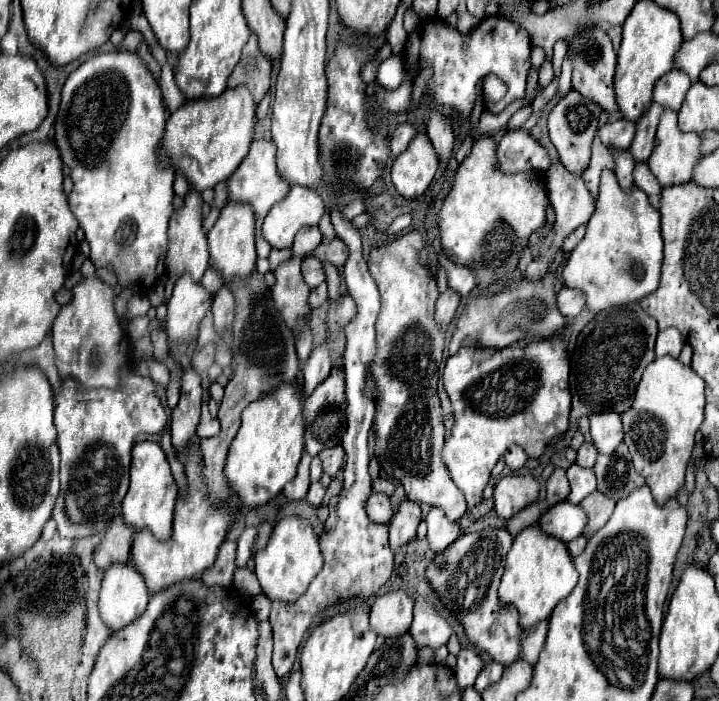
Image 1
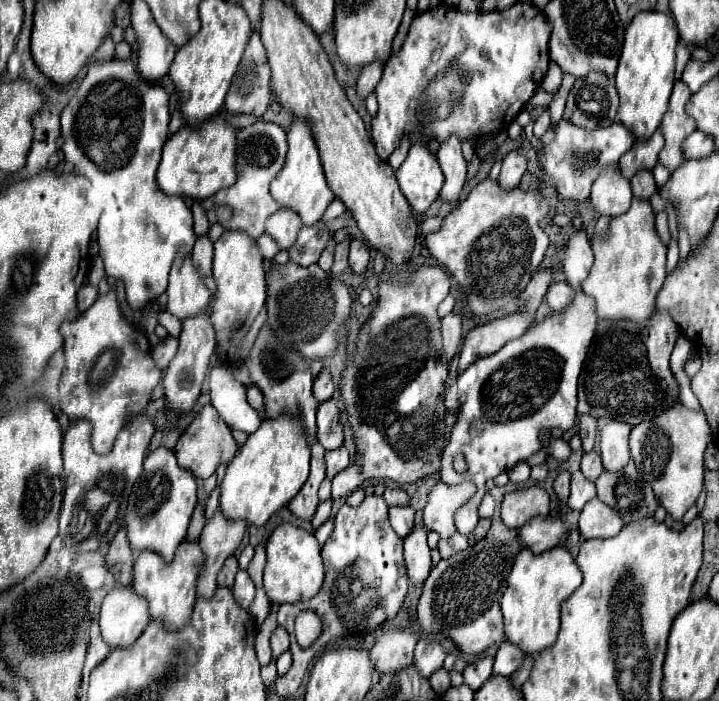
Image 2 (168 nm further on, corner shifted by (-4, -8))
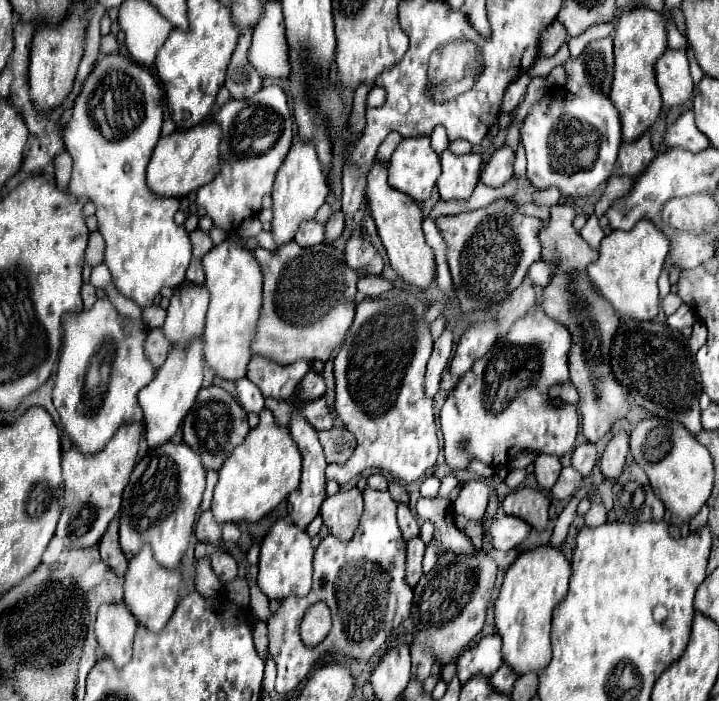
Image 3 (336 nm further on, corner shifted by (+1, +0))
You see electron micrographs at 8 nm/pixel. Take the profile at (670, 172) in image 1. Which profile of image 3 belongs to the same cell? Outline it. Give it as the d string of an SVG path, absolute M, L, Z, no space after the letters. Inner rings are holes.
M666 48L664 54L656 60L654 70L664 106L674 108L690 98L694 82L690 76L690 62L686 56L686 48Z

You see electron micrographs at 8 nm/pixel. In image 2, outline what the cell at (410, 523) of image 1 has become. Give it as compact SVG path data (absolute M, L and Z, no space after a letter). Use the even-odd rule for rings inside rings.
M413 528L409 536L403 538L403 558L407 566L407 576L413 584L423 584L431 570L431 556L427 546L427 532L423 528Z

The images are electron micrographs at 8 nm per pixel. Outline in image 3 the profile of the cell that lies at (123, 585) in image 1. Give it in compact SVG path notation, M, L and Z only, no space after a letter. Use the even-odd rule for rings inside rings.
M104 604L96 618L96 642L106 658L110 658L116 668L122 668L132 654L132 640L138 628L136 618L128 614L124 604Z

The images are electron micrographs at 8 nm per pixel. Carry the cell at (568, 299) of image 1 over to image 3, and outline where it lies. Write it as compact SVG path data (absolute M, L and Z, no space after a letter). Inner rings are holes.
M538 260L534 262L530 268L528 268L528 278L536 284L536 286L546 286L550 280L552 280L552 274L554 274L554 268L544 262L544 260Z

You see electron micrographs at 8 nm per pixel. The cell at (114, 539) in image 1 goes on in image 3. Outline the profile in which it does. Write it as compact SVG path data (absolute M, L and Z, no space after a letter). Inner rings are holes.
M114 518L108 526L108 530L104 532L100 544L100 556L102 560L114 570L114 574L118 576L124 576L126 574L126 568L128 568L128 558L126 554L122 552L120 548L120 542L118 542L118 518Z

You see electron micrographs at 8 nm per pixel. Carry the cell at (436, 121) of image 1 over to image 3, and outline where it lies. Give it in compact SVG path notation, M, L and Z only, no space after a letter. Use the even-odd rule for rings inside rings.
M444 150L440 154L442 176L438 178L438 190L442 200L468 200L478 184L482 158L476 152L452 154Z

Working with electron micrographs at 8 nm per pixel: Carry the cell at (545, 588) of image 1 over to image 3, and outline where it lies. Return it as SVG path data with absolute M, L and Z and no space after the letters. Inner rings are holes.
M542 546L520 554L508 568L504 584L494 602L496 630L502 638L502 660L516 670L518 676L526 672L544 670L552 658L550 650L550 622L554 608L566 598L570 582L570 562L558 548Z

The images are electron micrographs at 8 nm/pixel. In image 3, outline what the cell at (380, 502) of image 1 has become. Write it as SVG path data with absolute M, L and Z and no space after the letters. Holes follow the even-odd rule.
M398 504L398 524L400 524L404 540L412 540L420 534L418 520L416 520L416 516L412 516L412 512L406 504Z

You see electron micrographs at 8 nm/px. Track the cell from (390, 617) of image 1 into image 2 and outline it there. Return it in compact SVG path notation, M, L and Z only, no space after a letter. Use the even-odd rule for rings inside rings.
M391 628L377 638L371 648L371 658L381 674L401 670L413 664L415 644L419 636L409 628Z

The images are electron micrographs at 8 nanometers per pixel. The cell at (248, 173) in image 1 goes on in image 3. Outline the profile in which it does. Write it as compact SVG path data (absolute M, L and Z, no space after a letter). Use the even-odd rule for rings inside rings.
M274 84L260 88L250 102L230 98L212 118L222 130L220 174L198 190L196 204L214 220L214 226L234 232L244 218L258 214L264 194L272 192L276 172L292 146L292 116L284 90Z

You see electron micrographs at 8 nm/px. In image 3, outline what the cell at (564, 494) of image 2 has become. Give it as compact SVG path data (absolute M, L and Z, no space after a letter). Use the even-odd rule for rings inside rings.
M536 456L534 460L534 474L536 474L536 480L538 480L538 486L548 492L552 488L552 484L556 484L556 478L560 476L560 458L558 456Z

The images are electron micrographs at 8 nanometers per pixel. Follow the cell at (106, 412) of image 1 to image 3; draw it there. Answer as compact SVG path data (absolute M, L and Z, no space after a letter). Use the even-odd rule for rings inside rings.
M142 424L122 426L112 442L100 452L88 458L76 448L62 454L62 474L64 474L64 512L60 516L56 536L66 544L66 548L90 548L96 546L108 528L110 520L116 516L122 504L122 490L136 466L138 444L142 438Z

